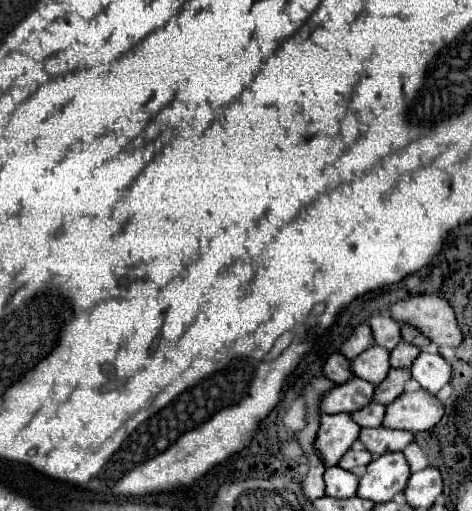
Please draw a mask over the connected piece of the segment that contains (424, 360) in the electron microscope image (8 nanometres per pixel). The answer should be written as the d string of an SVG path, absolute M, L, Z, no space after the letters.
M422 351L418 359L412 363L410 371L412 371L412 377L426 391L438 393L450 381L450 365L438 353L432 355Z

